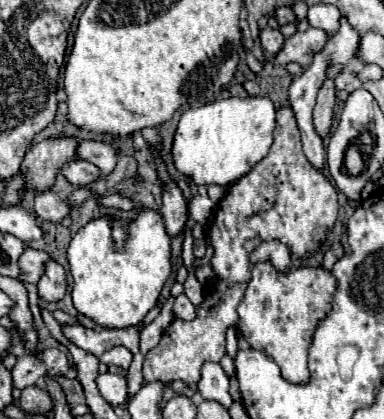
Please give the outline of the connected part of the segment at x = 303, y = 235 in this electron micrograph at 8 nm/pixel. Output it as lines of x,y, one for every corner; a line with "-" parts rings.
280,108
276,114
276,130
274,130
274,142
270,146
270,152
240,180
236,180
228,194
218,202
216,218
210,226
210,242
214,246
212,256
212,268
216,272
216,278
210,280
204,286
204,304
198,308
198,316
192,322
184,320
172,320
172,324
166,328
164,336
160,338
158,346
152,348
144,358
144,384
148,382
162,382
172,384
174,380
182,380
186,384
198,384
200,370
204,362
220,362
220,358
226,354
224,340
226,330
236,324
236,304
240,304
240,296
244,294
244,288
248,284
250,276
250,262
248,254
264,240
280,238
298,258
312,256
320,244
326,240
330,228
334,226
338,216
338,198
334,186
326,180
322,172
316,172
312,168
302,152
300,144
300,132
296,126
296,118
292,108

